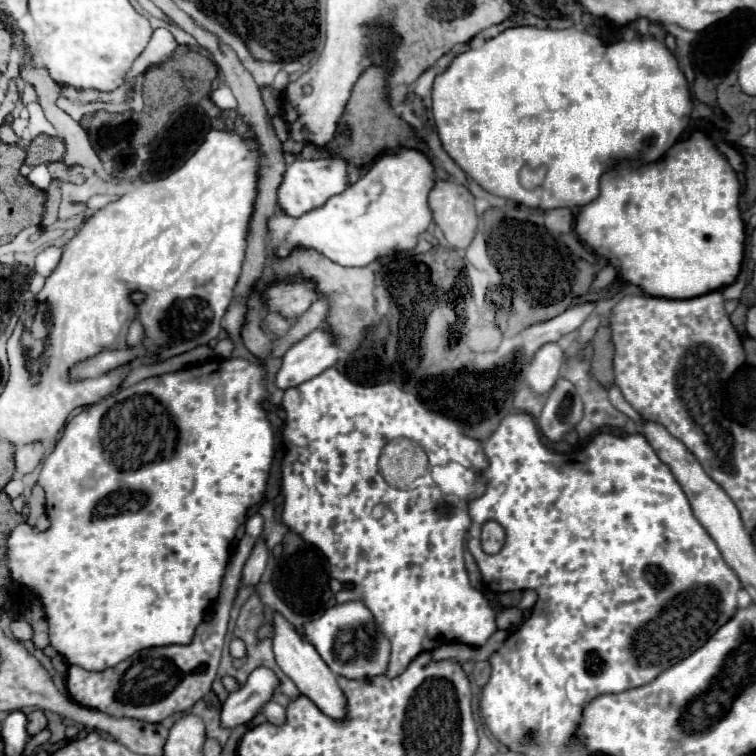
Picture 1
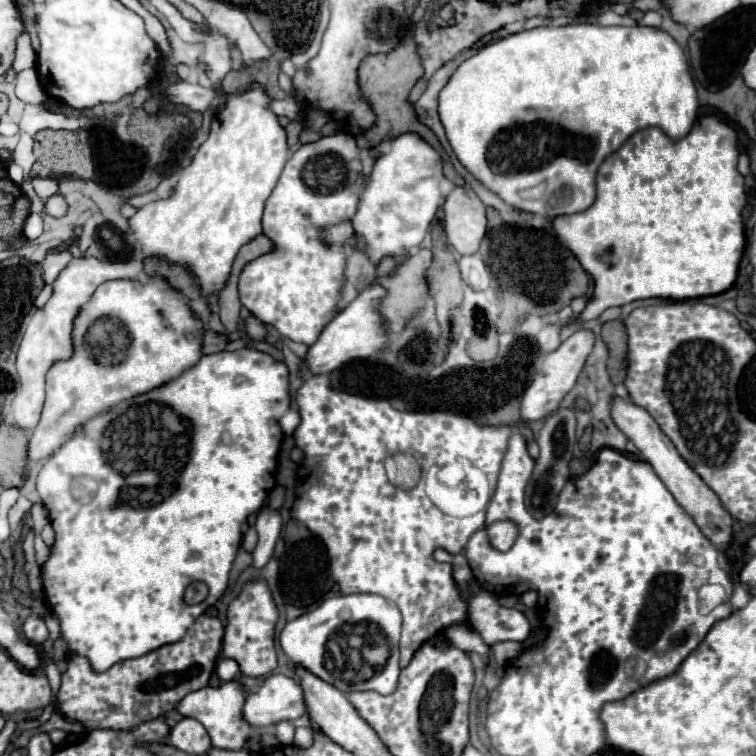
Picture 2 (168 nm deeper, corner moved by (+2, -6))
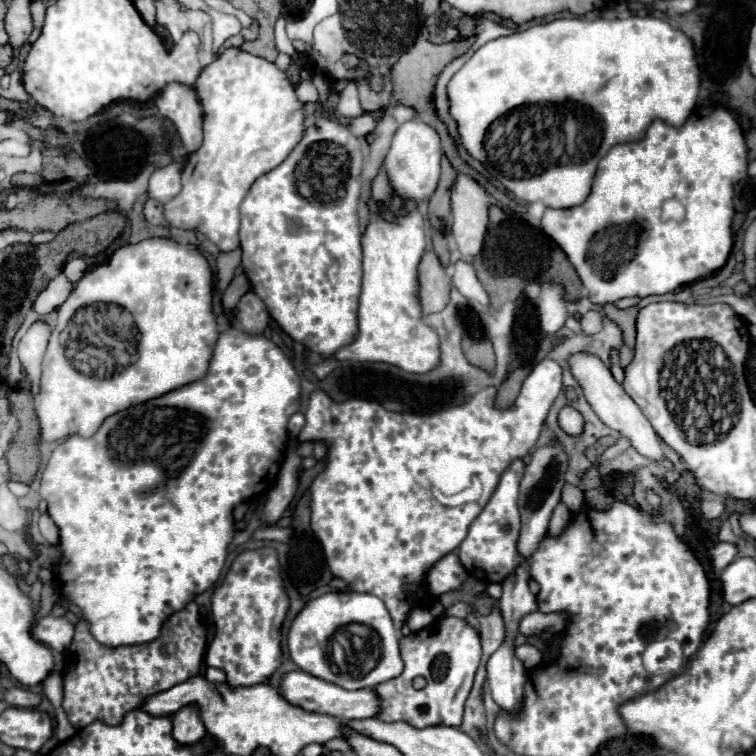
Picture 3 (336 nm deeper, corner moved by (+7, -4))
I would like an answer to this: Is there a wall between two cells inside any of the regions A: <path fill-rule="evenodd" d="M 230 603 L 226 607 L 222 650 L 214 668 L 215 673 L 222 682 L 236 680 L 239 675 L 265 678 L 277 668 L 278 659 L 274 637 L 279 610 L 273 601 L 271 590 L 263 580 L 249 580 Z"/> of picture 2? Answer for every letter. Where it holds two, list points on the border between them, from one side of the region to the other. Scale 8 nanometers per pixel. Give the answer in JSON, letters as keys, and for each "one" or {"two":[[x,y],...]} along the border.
{"A":{"two":[[220,657],[232,659],[238,665],[240,674]]}}

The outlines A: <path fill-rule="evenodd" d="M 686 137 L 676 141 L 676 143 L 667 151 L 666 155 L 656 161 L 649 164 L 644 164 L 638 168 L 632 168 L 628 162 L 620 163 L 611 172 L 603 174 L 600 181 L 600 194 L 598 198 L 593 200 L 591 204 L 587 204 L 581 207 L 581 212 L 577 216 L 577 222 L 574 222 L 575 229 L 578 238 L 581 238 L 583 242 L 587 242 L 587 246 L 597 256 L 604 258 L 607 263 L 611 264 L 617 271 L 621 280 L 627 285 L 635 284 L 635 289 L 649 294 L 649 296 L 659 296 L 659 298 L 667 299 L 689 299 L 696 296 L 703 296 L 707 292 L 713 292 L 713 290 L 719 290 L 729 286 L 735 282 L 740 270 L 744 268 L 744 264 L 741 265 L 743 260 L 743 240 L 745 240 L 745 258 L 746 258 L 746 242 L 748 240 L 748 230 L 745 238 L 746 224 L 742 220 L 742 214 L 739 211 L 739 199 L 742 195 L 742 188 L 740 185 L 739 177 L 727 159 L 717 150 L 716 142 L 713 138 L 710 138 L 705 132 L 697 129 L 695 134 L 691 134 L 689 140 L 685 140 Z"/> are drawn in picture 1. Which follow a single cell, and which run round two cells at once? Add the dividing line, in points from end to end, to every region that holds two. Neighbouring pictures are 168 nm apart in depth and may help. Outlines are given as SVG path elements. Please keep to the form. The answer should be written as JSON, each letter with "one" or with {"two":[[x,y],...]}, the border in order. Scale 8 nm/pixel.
{"A":"one"}

